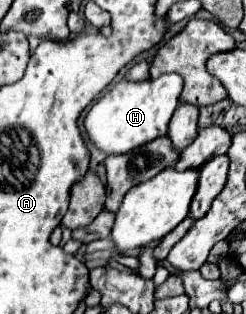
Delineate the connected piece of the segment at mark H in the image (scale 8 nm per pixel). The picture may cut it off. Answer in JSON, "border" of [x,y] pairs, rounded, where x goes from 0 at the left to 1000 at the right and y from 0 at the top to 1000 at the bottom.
{"border":[[[671,232],[598,258],[484,258],[402,309],[346,373],[362,449],[427,487],[508,487],[679,424],[679,392],[728,328],[744,252],[720,232]]]}

